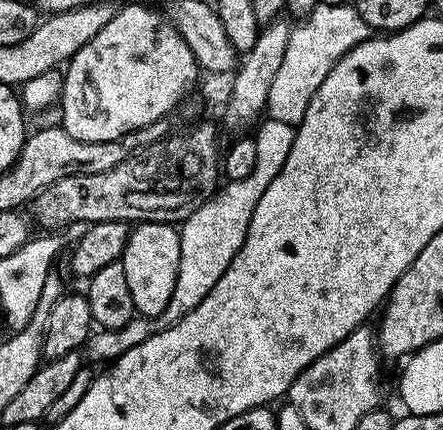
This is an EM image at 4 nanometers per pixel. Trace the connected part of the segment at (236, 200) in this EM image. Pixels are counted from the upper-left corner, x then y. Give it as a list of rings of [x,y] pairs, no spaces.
[[[269,118],[265,119],[256,130],[254,139],[258,146],[258,154],[255,155],[254,170],[250,170],[246,178],[227,181],[219,189],[220,200],[208,199],[201,208],[194,210],[194,214],[187,216],[179,225],[178,282],[174,282],[174,294],[170,297],[166,310],[155,319],[133,318],[128,325],[118,330],[102,328],[93,331],[86,345],[86,356],[88,352],[90,359],[114,361],[122,354],[126,354],[126,350],[134,350],[134,346],[146,342],[146,338],[150,338],[157,329],[177,324],[182,317],[190,314],[190,310],[194,310],[194,306],[198,306],[198,302],[202,302],[202,298],[206,298],[206,294],[210,294],[210,290],[214,290],[214,282],[218,282],[218,278],[226,274],[226,266],[230,266],[234,254],[238,254],[240,247],[249,239],[250,229],[254,224],[254,206],[258,206],[258,198],[266,194],[266,186],[270,186],[270,182],[278,178],[282,166],[286,166],[286,158],[290,158],[290,149],[294,146],[296,137],[295,127]]]

